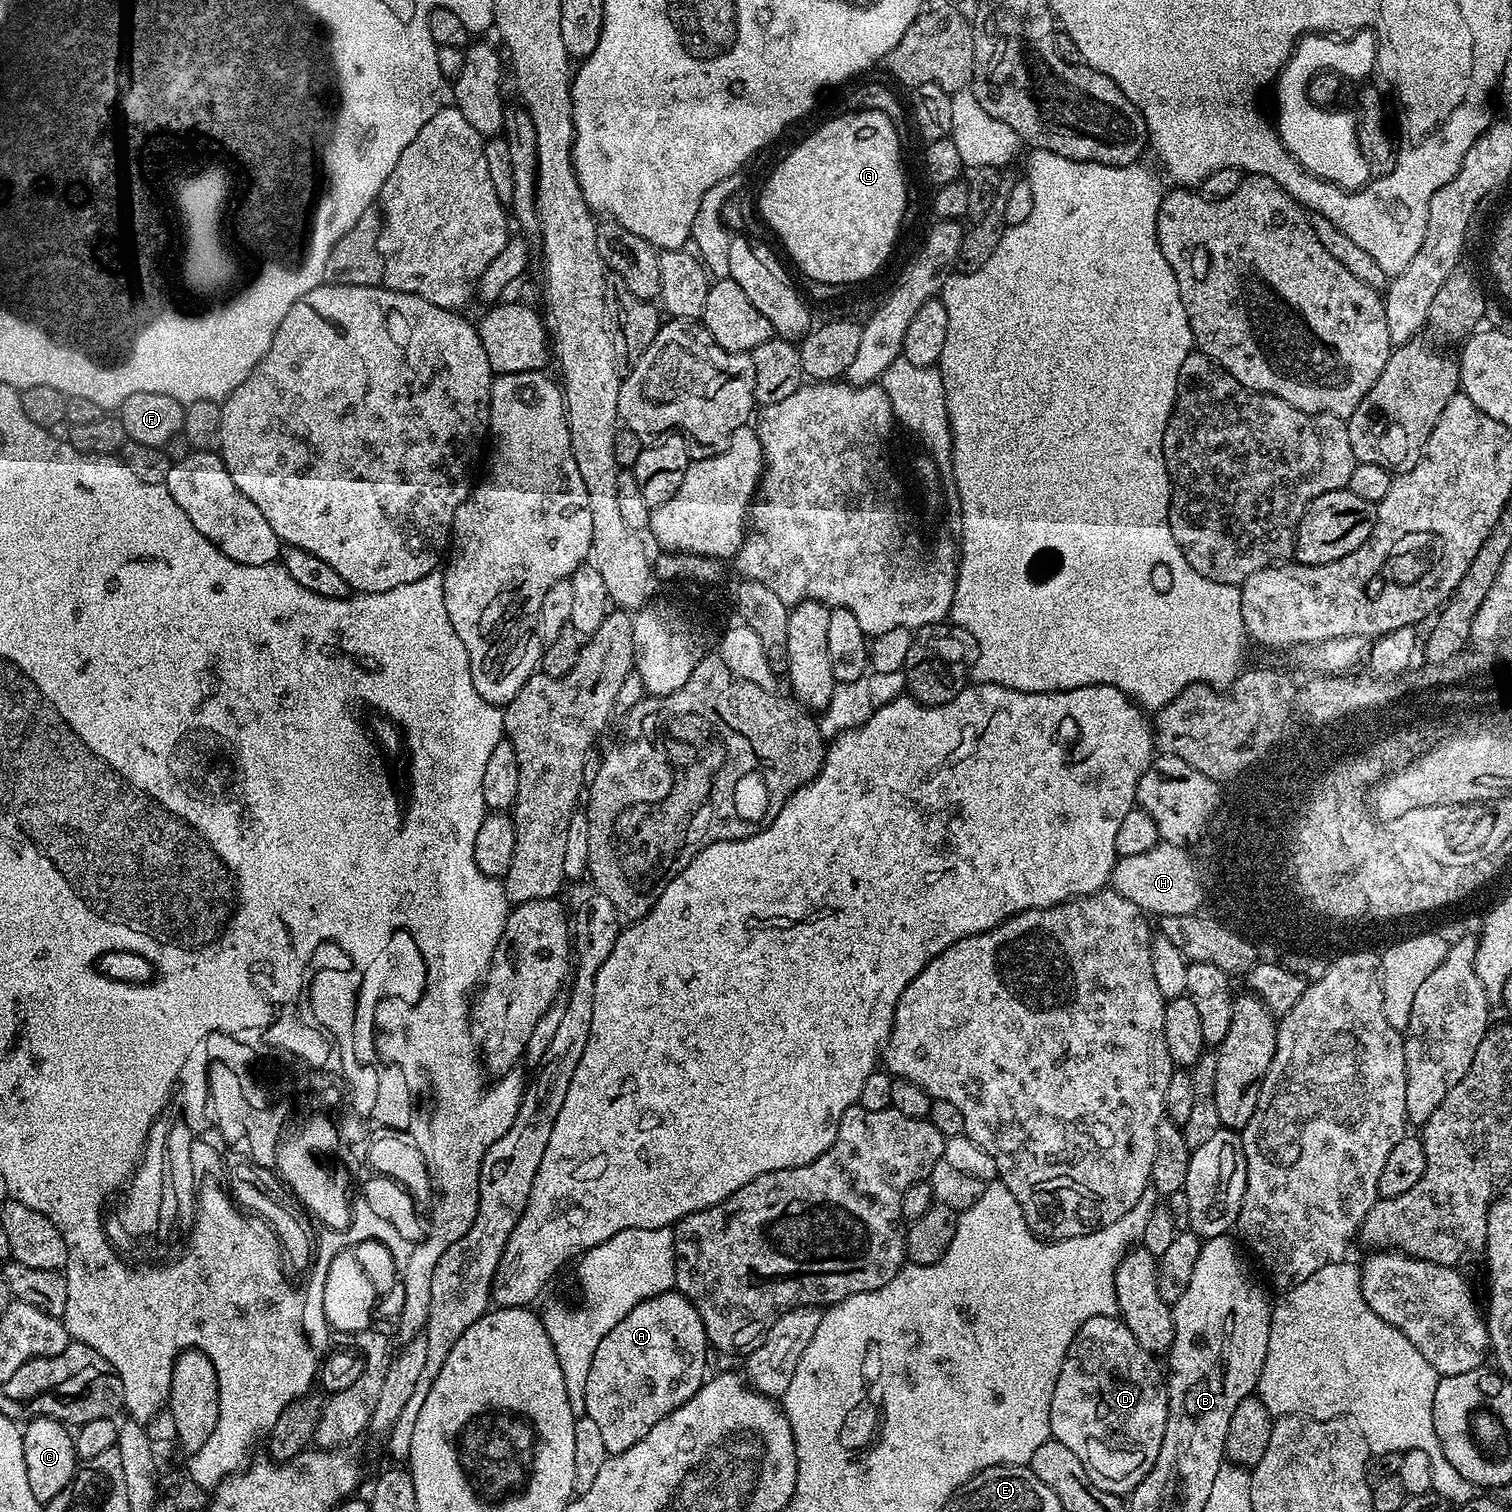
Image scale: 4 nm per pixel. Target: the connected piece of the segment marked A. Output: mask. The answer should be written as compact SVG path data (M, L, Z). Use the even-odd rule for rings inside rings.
M675 1290L660 1292L638 1302L638 1306L634 1306L634 1310L630 1310L630 1314L626 1314L626 1318L622 1318L622 1322L618 1322L602 1342L598 1342L598 1350L594 1350L594 1362L590 1362L590 1374L586 1378L584 1410L597 1424L609 1456L630 1450L630 1446L646 1438L662 1418L698 1394L706 1379L704 1371L708 1368L708 1352L708 1335L698 1310L694 1310L692 1303Z

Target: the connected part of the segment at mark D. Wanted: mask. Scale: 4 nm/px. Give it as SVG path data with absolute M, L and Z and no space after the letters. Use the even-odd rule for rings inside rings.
M1099 1316L1082 1322L1058 1374L1054 1398L1050 1398L1051 1439L1078 1454L1078 1462L1086 1466L1090 1482L1107 1492L1130 1494L1150 1474L1156 1465L1158 1450L1168 1417L1168 1385L1165 1373L1155 1364L1153 1353L1145 1350L1122 1319L1116 1316Z

